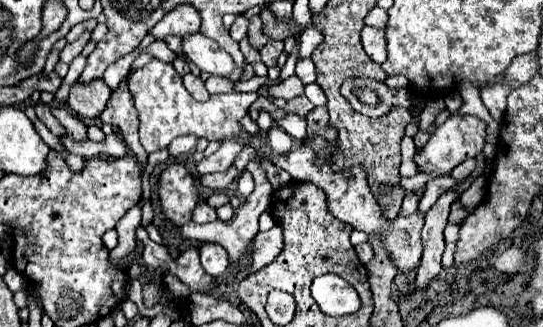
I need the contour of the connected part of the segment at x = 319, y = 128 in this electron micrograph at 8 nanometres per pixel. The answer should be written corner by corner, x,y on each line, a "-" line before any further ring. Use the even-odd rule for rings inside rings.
315,107
309,115
307,115
307,139
309,141
313,135
323,135
327,141
335,143
337,141
337,129
329,125
329,113
327,107

